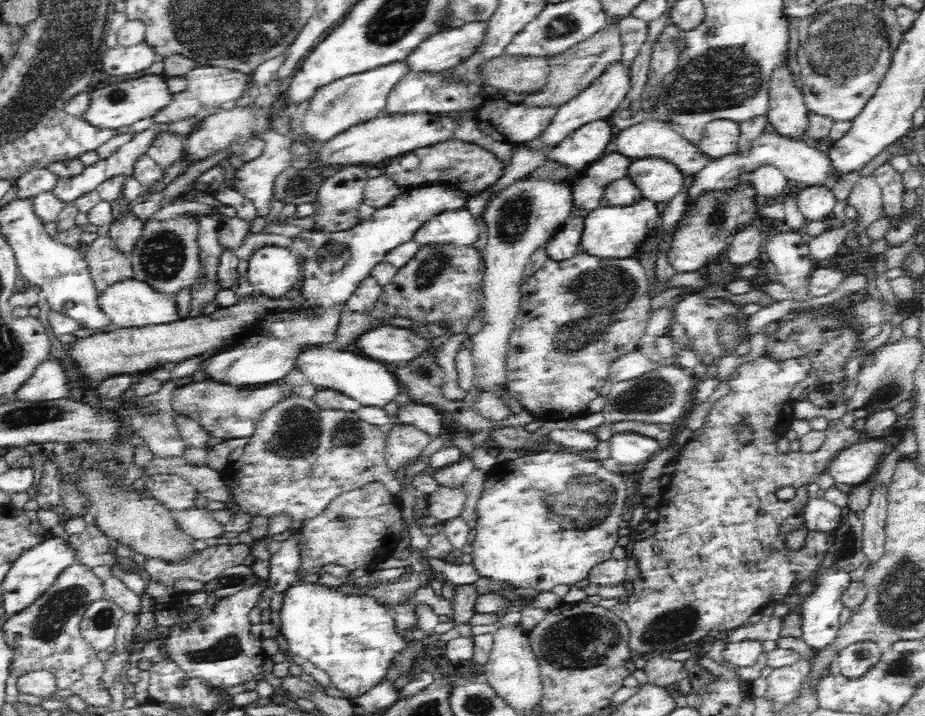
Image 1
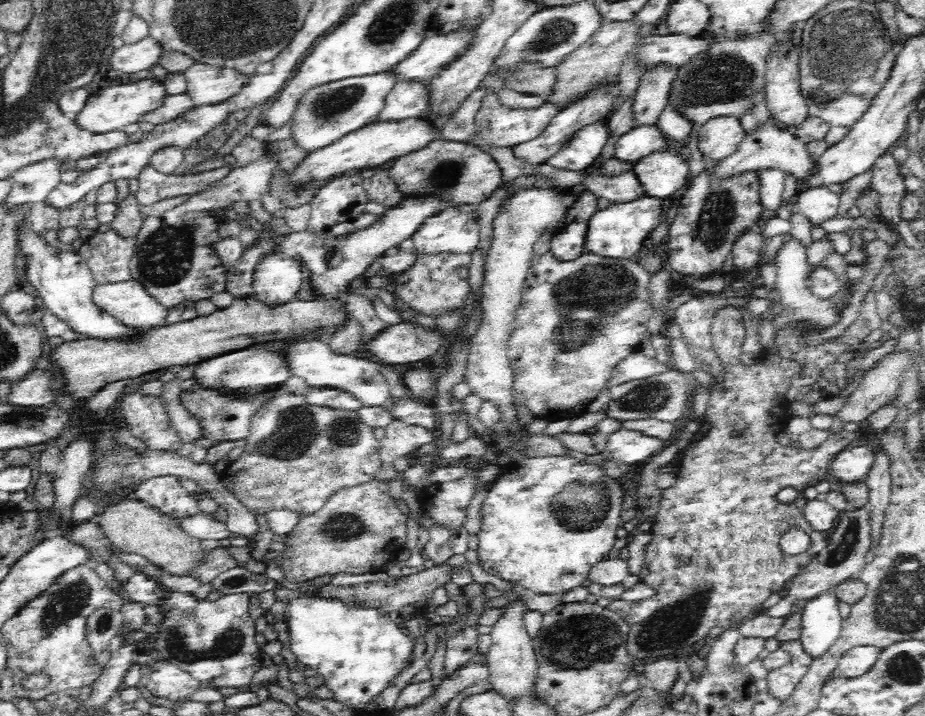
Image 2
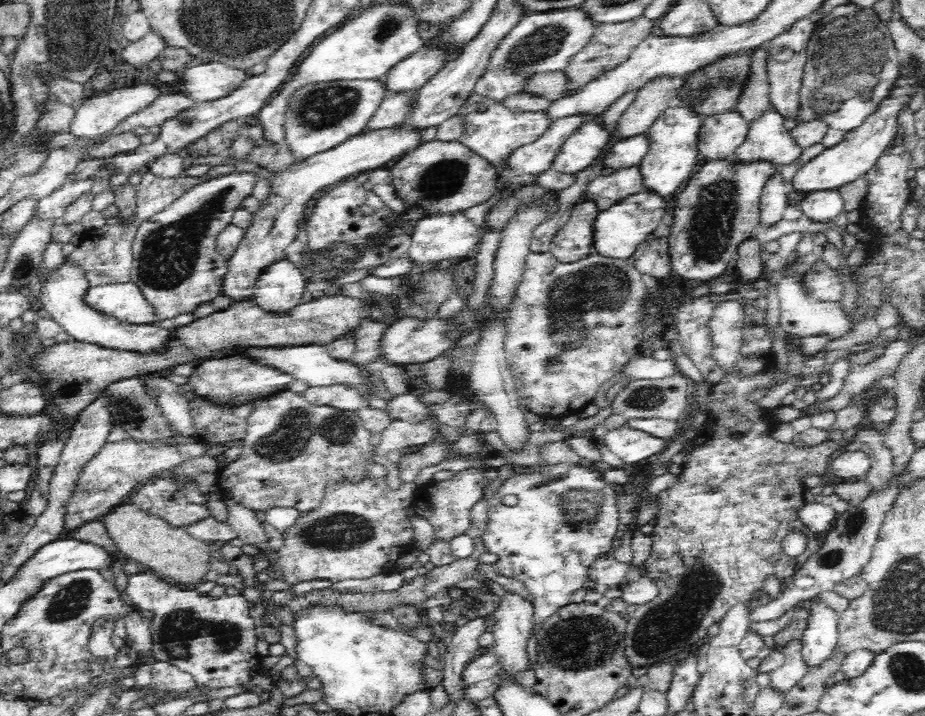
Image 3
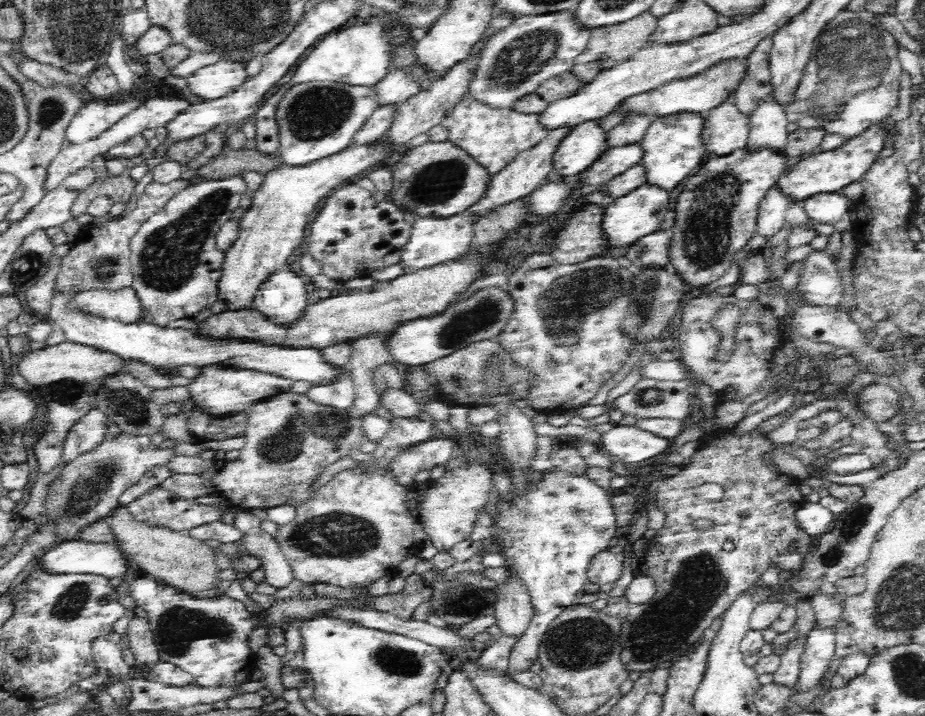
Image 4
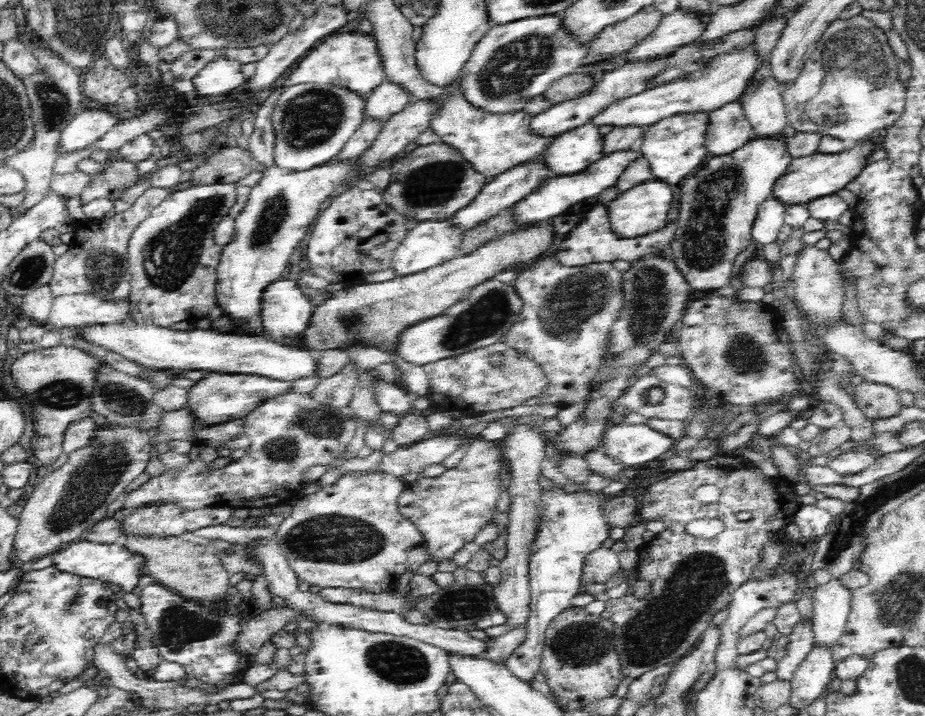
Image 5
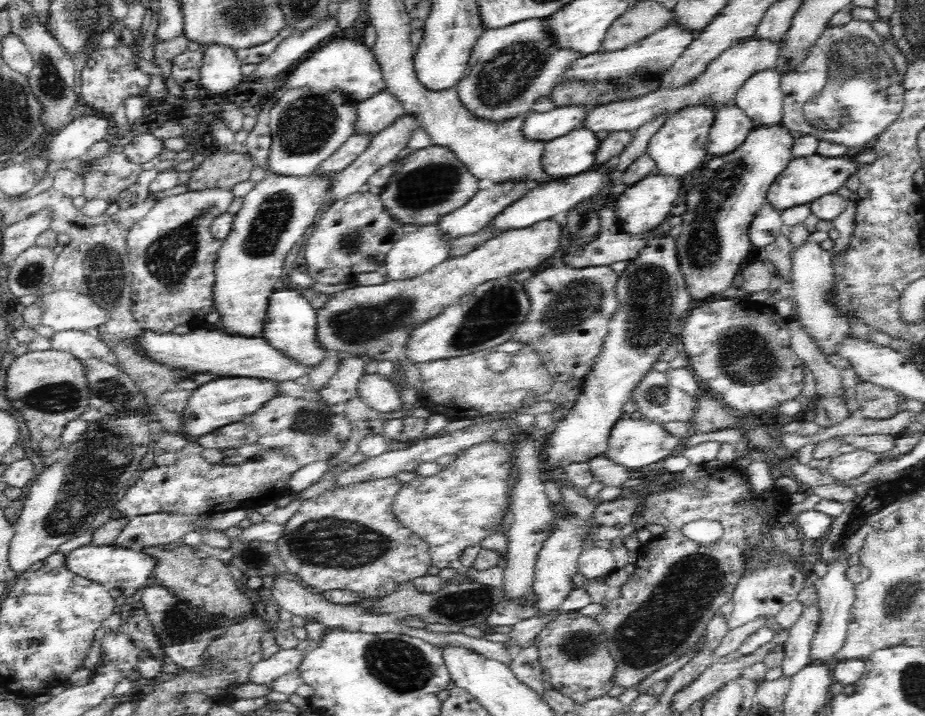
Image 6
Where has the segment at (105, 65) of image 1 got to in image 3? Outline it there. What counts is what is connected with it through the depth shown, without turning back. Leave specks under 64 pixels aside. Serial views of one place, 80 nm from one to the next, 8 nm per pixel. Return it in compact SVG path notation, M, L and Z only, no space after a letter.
M151 30L142 38L130 42L126 48L122 49L122 60L124 60L124 64L128 64L128 66L140 68L156 59L166 47L164 37L162 37L160 33Z

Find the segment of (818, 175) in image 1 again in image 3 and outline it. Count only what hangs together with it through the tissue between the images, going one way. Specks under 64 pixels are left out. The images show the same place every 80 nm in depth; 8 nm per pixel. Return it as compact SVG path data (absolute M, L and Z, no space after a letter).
M770 104L759 117L749 122L749 131L733 158L736 161L772 159L778 166L796 164L803 150L784 127L786 117Z

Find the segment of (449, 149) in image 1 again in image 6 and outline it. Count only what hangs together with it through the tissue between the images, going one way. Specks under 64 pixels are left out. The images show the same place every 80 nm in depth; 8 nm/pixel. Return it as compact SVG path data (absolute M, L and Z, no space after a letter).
M430 145L398 160L394 174L378 194L385 212L404 224L434 225L445 214L464 206L478 191L479 180L444 146Z

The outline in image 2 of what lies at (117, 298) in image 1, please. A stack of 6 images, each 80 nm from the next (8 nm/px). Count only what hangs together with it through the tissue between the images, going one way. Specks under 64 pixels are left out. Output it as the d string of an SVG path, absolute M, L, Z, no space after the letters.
M133 279L96 285L92 290L92 303L130 328L162 327L170 314Z

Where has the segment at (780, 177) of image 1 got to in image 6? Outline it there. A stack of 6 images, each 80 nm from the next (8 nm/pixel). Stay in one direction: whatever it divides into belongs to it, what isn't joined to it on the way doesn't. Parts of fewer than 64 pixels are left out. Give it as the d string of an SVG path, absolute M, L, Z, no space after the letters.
M765 202L752 219L748 234L757 254L780 236L780 227L783 224L780 215L780 212Z

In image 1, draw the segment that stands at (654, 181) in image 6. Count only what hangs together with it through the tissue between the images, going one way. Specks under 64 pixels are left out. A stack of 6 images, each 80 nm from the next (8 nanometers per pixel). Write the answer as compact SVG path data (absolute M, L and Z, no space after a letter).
M644 198L629 205L598 207L584 220L581 250L600 258L634 257L651 232L658 229L658 220L661 220L661 213L657 202Z

